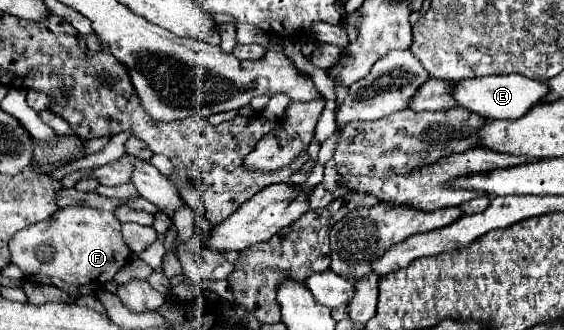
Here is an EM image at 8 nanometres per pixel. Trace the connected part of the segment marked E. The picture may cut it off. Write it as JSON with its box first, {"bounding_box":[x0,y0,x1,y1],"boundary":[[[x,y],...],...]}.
{"bounding_box":[450,74,548,120],"boundary":[[[506,74],[506,76],[488,76],[488,78],[464,78],[460,82],[452,82],[450,94],[458,106],[482,114],[484,118],[514,120],[524,116],[532,106],[536,106],[540,98],[548,94],[548,86],[520,74]]]}

